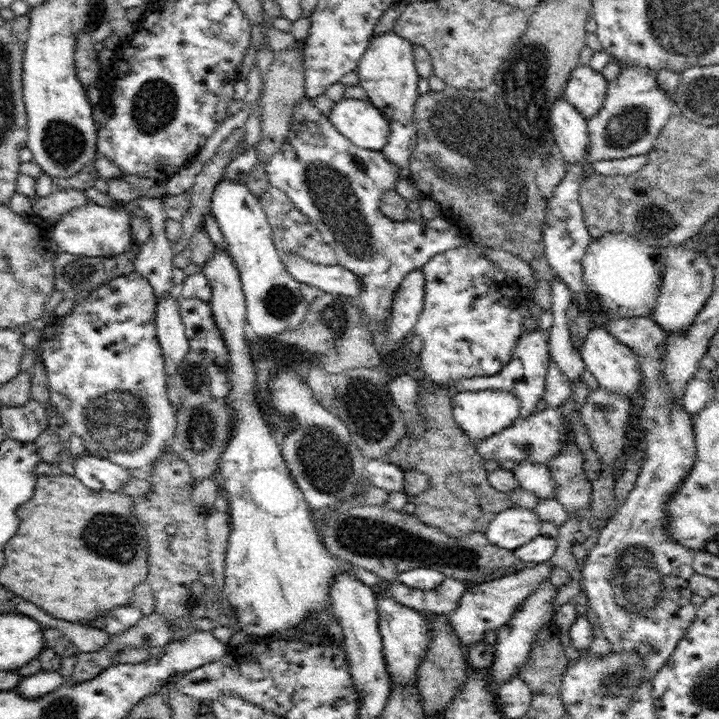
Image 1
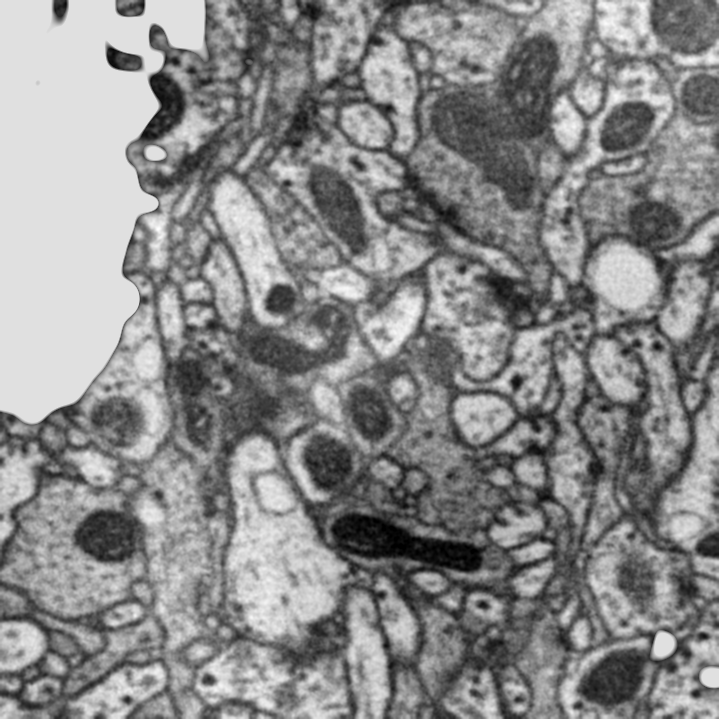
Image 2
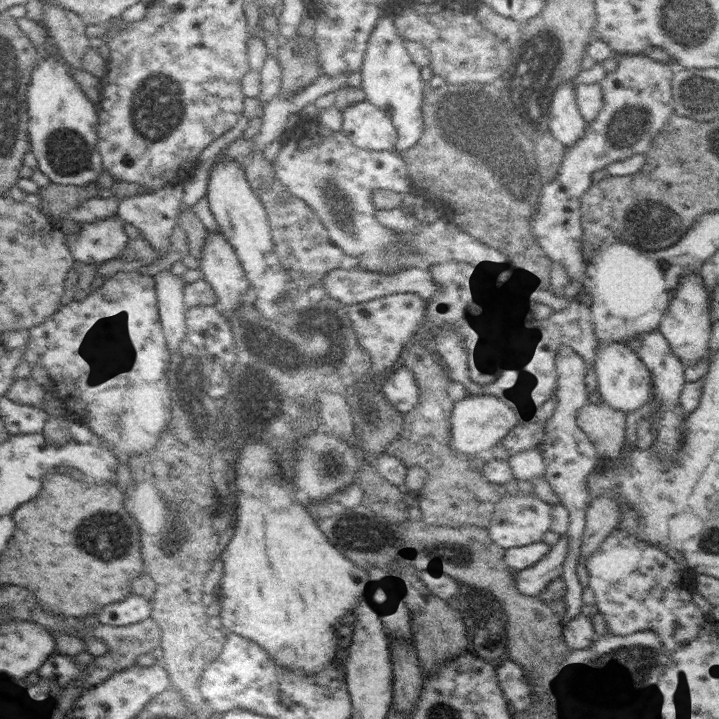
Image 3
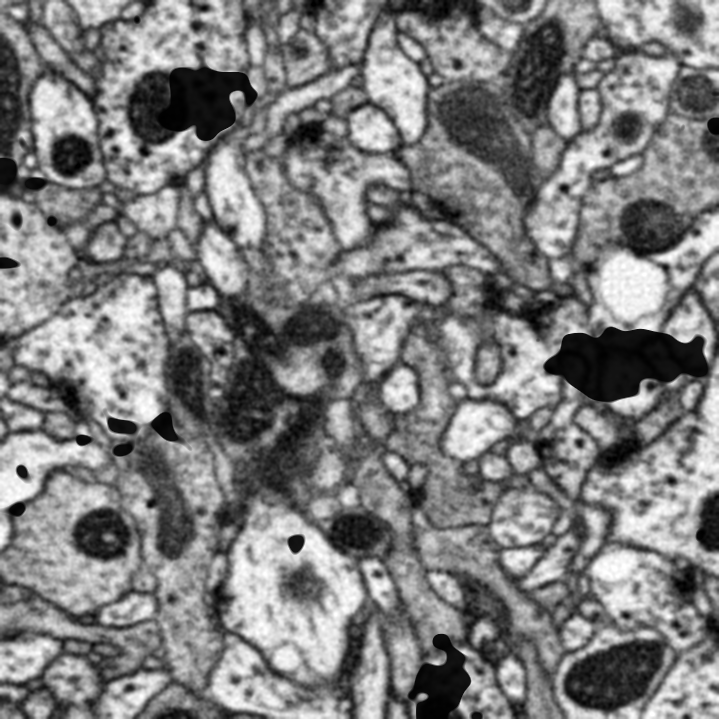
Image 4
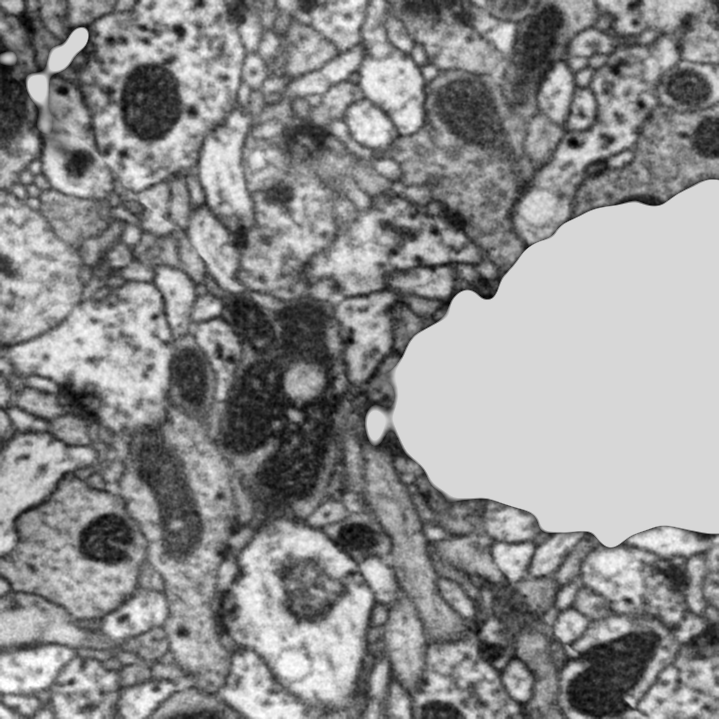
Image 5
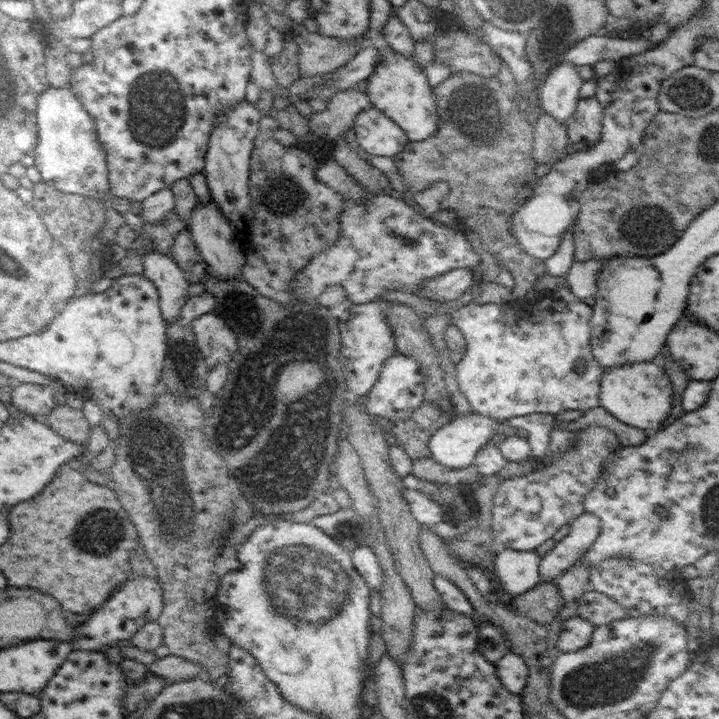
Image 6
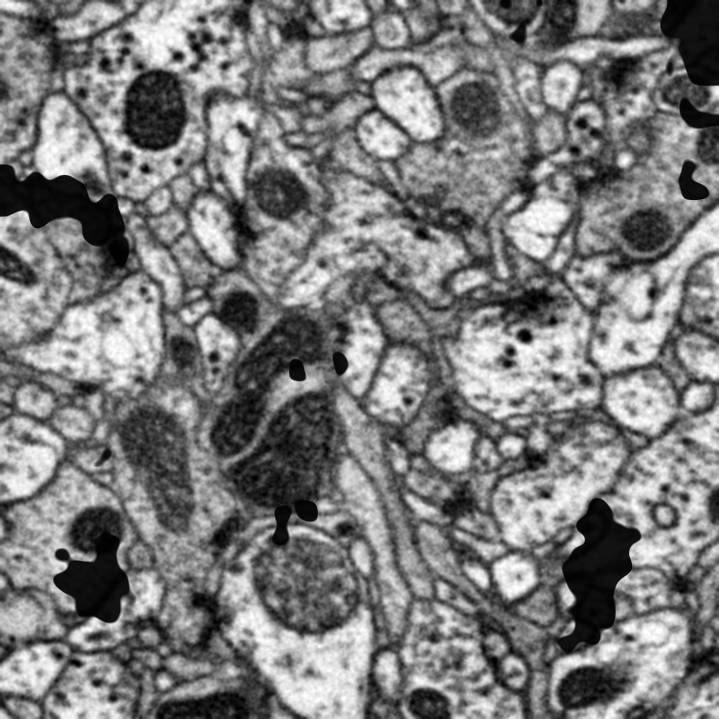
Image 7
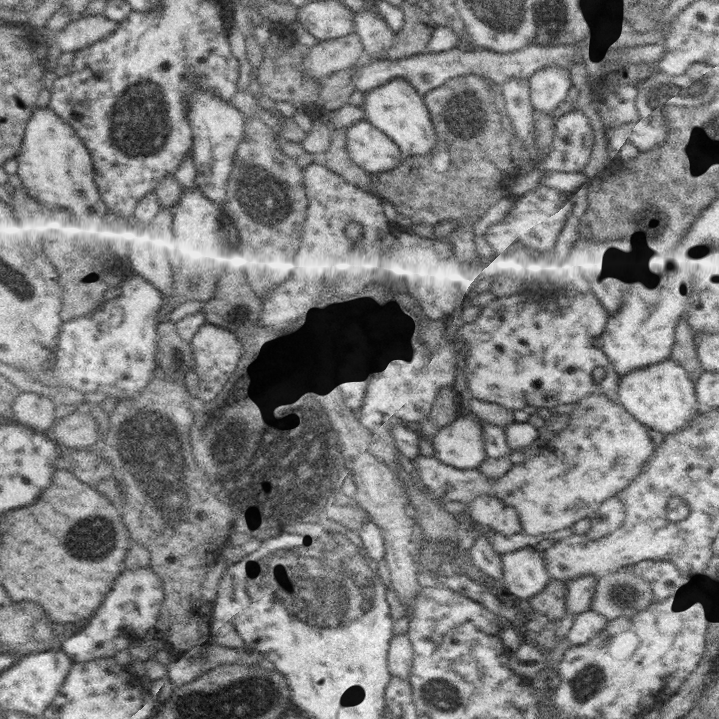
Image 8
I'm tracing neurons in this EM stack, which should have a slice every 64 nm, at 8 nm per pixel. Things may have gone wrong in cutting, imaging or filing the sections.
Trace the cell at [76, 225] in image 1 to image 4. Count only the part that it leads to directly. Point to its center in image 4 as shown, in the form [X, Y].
[107, 245]

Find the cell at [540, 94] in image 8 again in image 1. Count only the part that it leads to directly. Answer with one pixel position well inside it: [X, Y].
[570, 127]

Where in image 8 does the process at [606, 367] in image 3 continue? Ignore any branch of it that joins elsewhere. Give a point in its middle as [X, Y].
[662, 397]

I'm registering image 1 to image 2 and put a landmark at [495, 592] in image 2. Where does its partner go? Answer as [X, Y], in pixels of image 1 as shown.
[495, 592]

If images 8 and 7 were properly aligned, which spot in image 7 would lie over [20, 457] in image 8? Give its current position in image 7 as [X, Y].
[23, 447]

